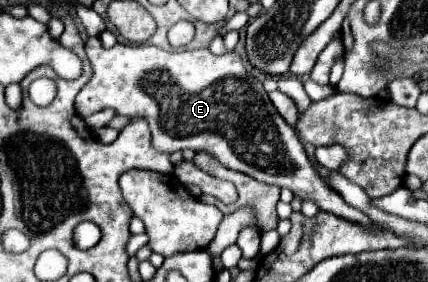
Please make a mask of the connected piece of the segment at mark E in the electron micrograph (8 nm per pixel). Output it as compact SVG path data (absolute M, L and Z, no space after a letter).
M98 37L86 39L86 57L92 65L92 77L76 95L76 113L86 119L102 109L114 109L116 115L126 117L144 117L150 123L152 143L158 151L208 151L216 157L224 167L232 171L240 171L244 175L252 175L258 181L288 187L294 197L300 201L312 201L318 205L320 211L338 215L350 223L358 223L362 227L372 229L374 223L358 209L344 203L336 191L332 191L324 179L316 173L314 165L304 153L302 143L296 137L296 131L286 125L286 121L276 113L268 93L264 91L262 83L252 79L242 59L236 53L226 53L222 57L212 55L208 49L194 49L184 53L172 53L156 45L122 45L116 43L112 49L104 49Z

